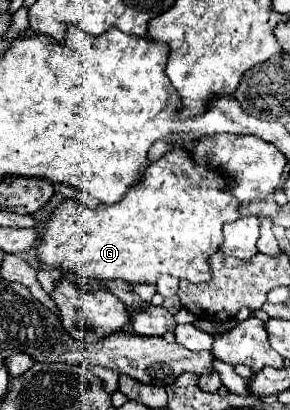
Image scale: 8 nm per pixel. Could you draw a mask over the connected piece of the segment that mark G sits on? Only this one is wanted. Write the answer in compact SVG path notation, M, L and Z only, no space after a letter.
M182 149L168 151L162 159L150 163L144 173L142 181L138 181L120 203L88 209L74 199L62 201L44 225L40 243L34 249L36 259L46 267L58 269L62 277L74 273L78 277L76 287L82 293L92 293L94 285L108 289L108 281L118 279L132 287L140 283L154 285L164 273L190 283L206 283L206 279L210 279L208 257L222 245L222 225L240 217L240 203L218 187L218 175L210 175L210 171L194 167L194 163L182 155Z

